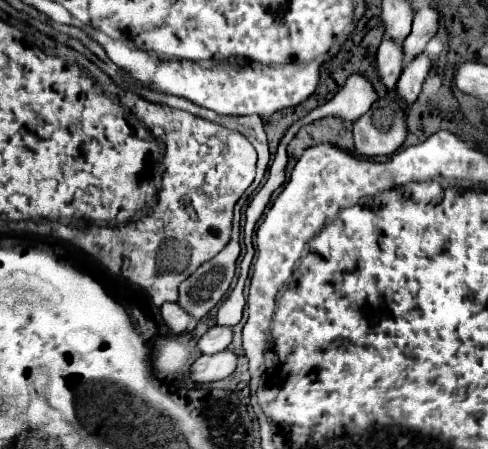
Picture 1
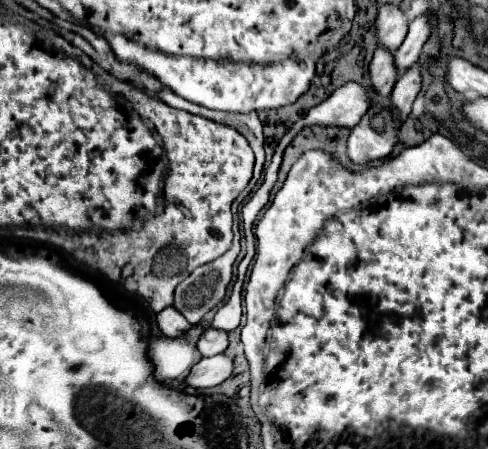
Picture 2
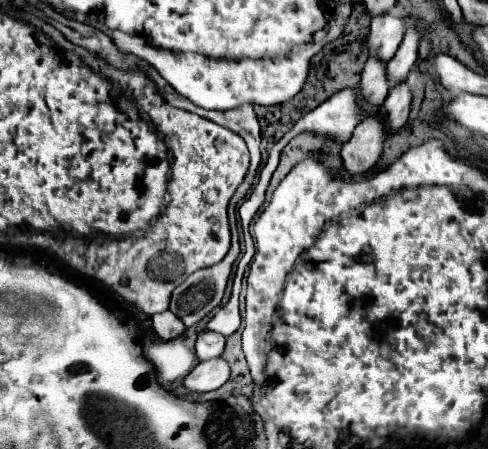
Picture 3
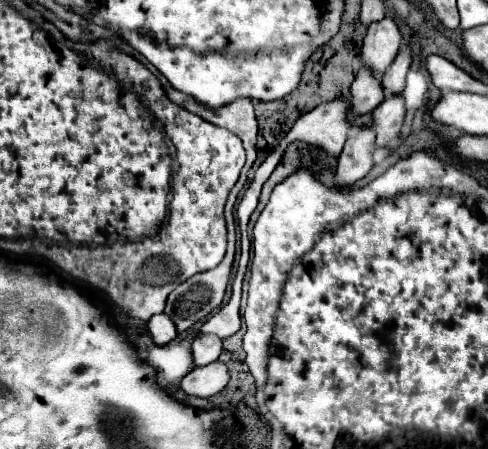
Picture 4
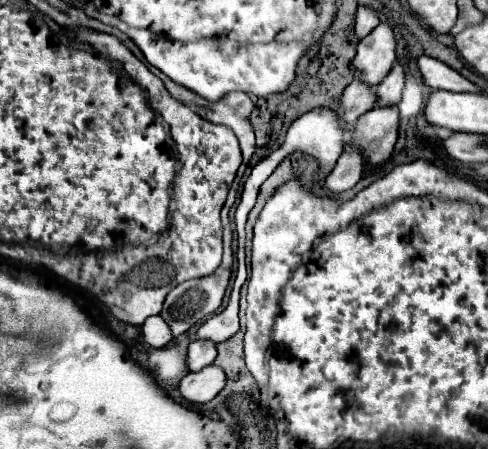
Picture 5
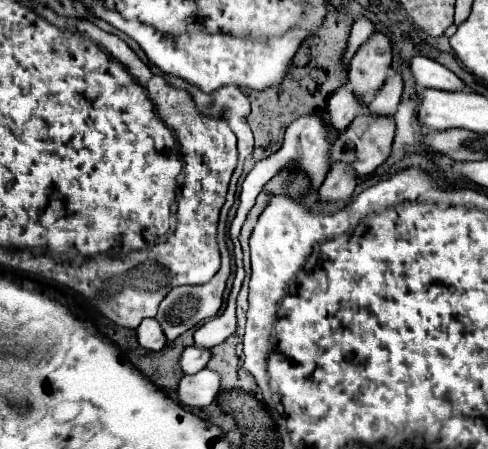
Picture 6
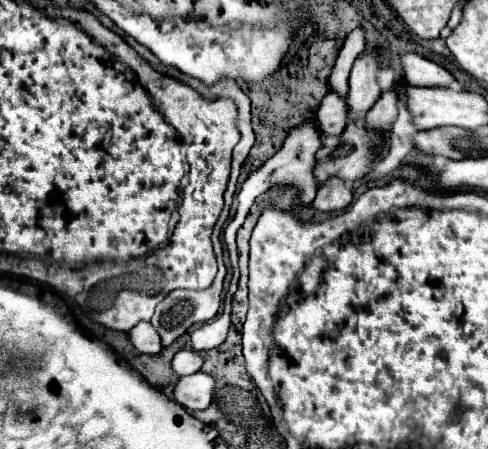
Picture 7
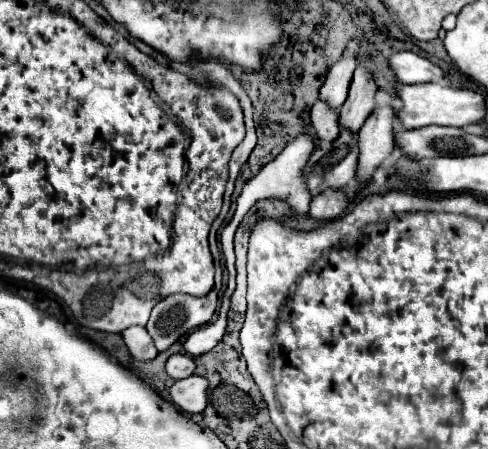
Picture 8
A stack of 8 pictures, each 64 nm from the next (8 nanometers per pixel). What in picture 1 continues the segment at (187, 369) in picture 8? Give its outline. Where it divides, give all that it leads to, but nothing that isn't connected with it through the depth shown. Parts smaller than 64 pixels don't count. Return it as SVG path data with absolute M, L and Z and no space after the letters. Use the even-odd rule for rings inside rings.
M212 326L200 340L198 348L204 354L216 354L220 350L226 350L232 342L232 328L228 326Z

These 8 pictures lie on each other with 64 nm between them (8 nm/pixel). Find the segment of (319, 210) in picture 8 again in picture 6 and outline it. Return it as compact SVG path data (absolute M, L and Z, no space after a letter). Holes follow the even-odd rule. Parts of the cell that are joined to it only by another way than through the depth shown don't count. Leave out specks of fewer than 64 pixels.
M342 162L342 164L334 164L324 180L324 184L320 186L320 200L328 200L328 202L336 202L336 200L346 200L352 196L356 188L356 170Z

